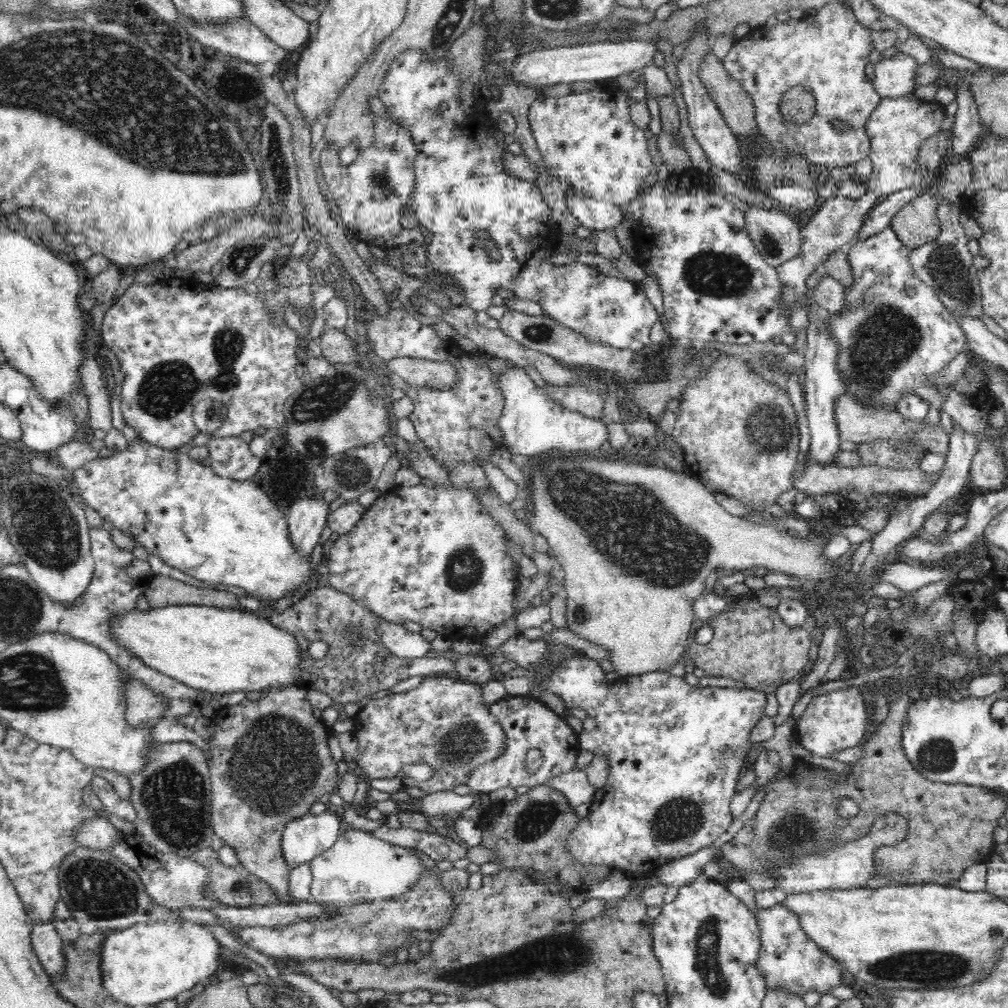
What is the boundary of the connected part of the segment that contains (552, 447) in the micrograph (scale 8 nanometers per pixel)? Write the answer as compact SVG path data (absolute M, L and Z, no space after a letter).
M514 366L493 378L502 391L503 411L497 422L502 431L505 446L512 455L538 456L540 454L585 454L605 449L608 438L607 425L601 420L572 412L554 402L542 388L531 382L525 368Z

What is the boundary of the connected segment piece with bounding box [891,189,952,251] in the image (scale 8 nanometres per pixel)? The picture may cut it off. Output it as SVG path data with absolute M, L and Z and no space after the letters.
M931 190L915 196L892 217L891 227L897 237L911 251L934 242L941 232L937 217L940 203L952 203L940 194L931 195Z

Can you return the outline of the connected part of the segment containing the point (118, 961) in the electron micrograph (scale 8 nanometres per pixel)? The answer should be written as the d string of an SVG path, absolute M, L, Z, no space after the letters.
M168 918L168 920L138 922L128 929L112 932L104 942L104 948L102 948L103 987L111 998L128 1007L157 1006L160 1002L181 997L185 990L190 990L199 983L214 980L219 965L218 960L223 958L221 947L209 928L189 920Z

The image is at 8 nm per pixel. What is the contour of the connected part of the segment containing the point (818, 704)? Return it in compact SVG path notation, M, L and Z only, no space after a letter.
M858 687L838 689L813 698L793 728L800 746L822 758L833 758L837 750L861 745L866 740L866 725L870 722L867 707Z

